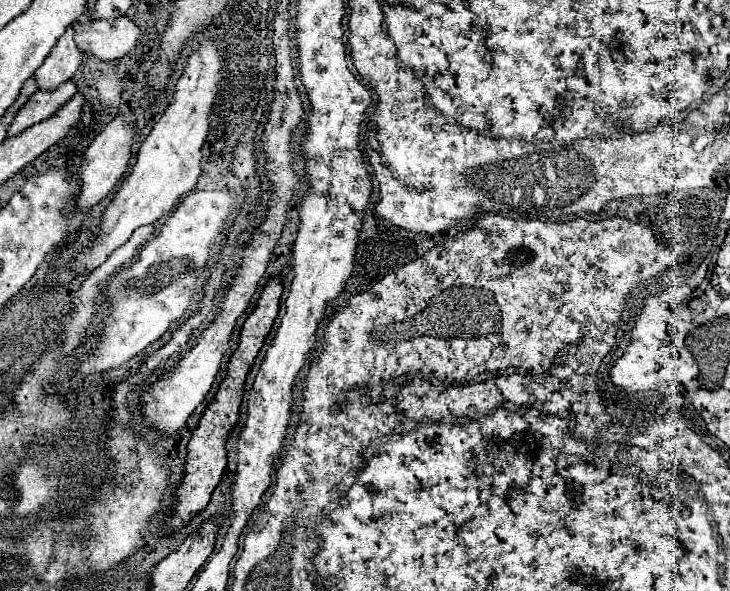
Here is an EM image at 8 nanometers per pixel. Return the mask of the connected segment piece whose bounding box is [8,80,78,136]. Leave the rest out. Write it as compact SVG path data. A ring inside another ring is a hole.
M72 80L60 84L54 90L36 90L36 94L20 108L18 116L14 118L14 124L8 130L8 136L16 136L22 130L30 128L32 124L38 124L38 122L50 118L76 92L78 92L78 88L76 88L76 84Z

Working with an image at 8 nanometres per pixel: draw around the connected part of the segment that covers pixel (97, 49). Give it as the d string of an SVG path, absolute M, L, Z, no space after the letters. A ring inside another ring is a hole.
M128 16L112 20L94 20L86 24L74 22L76 44L84 52L92 52L100 60L116 60L132 52L142 38L142 30Z

